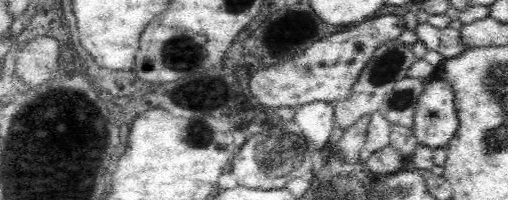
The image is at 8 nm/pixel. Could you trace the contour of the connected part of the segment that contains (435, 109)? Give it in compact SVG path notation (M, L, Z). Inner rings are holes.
M431 78L418 100L412 134L417 144L442 148L458 130L455 92L445 80Z

